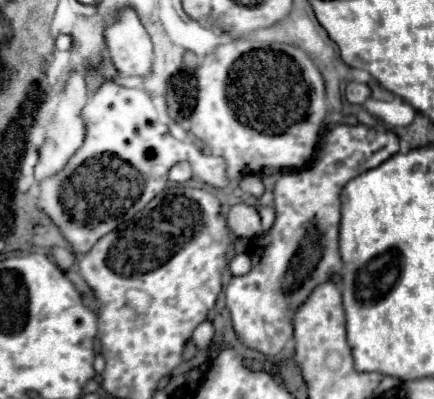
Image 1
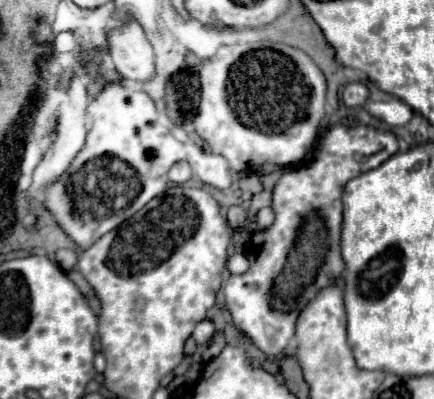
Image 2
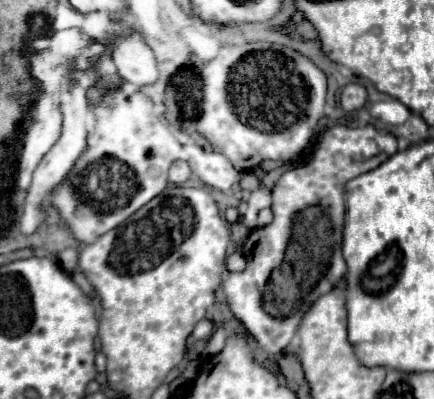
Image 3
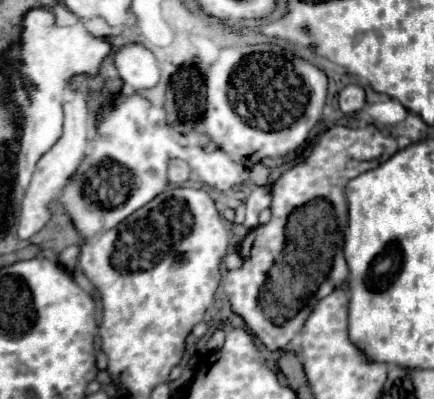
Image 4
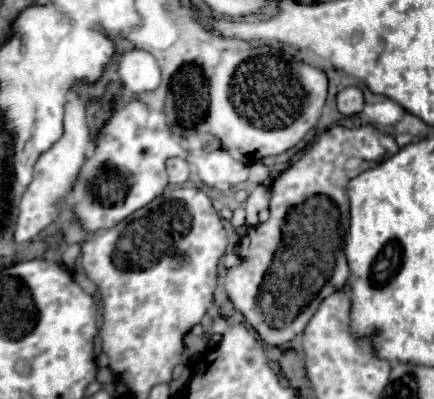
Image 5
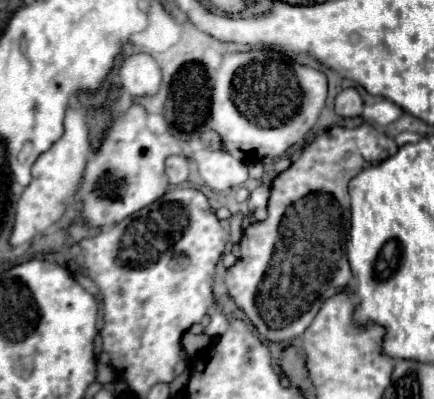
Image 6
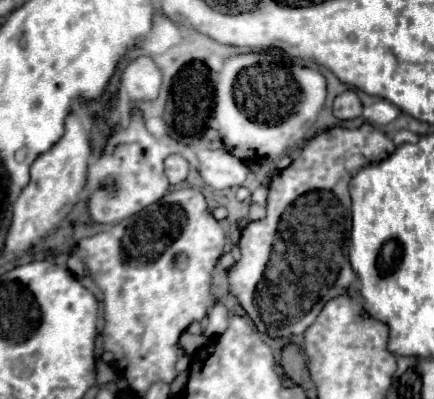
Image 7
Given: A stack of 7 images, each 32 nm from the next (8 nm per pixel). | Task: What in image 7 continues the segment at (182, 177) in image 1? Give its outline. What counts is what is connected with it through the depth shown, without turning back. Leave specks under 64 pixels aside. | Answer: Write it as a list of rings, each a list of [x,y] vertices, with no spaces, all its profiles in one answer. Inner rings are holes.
[[[172,154],[166,158],[166,176],[168,176],[170,184],[176,184],[176,186],[182,184],[186,180],[188,172],[190,172],[190,164],[186,158],[182,158],[178,154]]]

